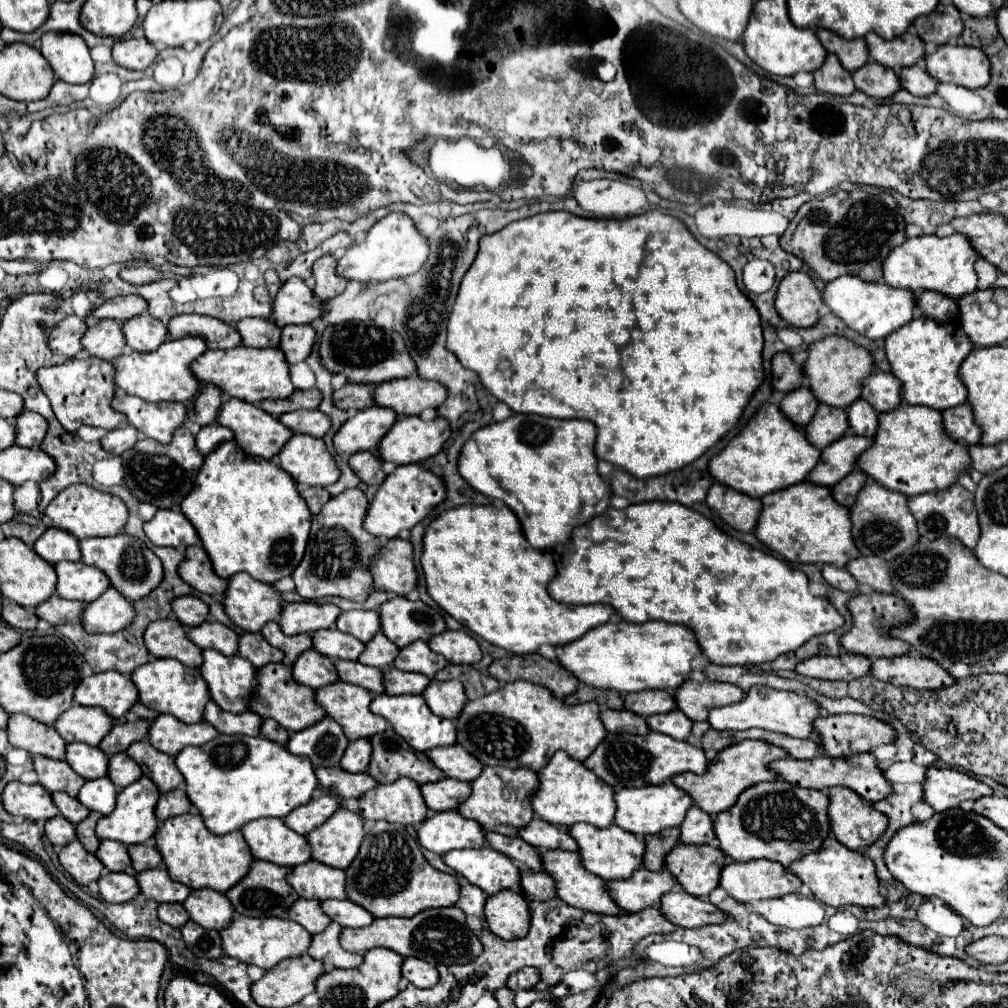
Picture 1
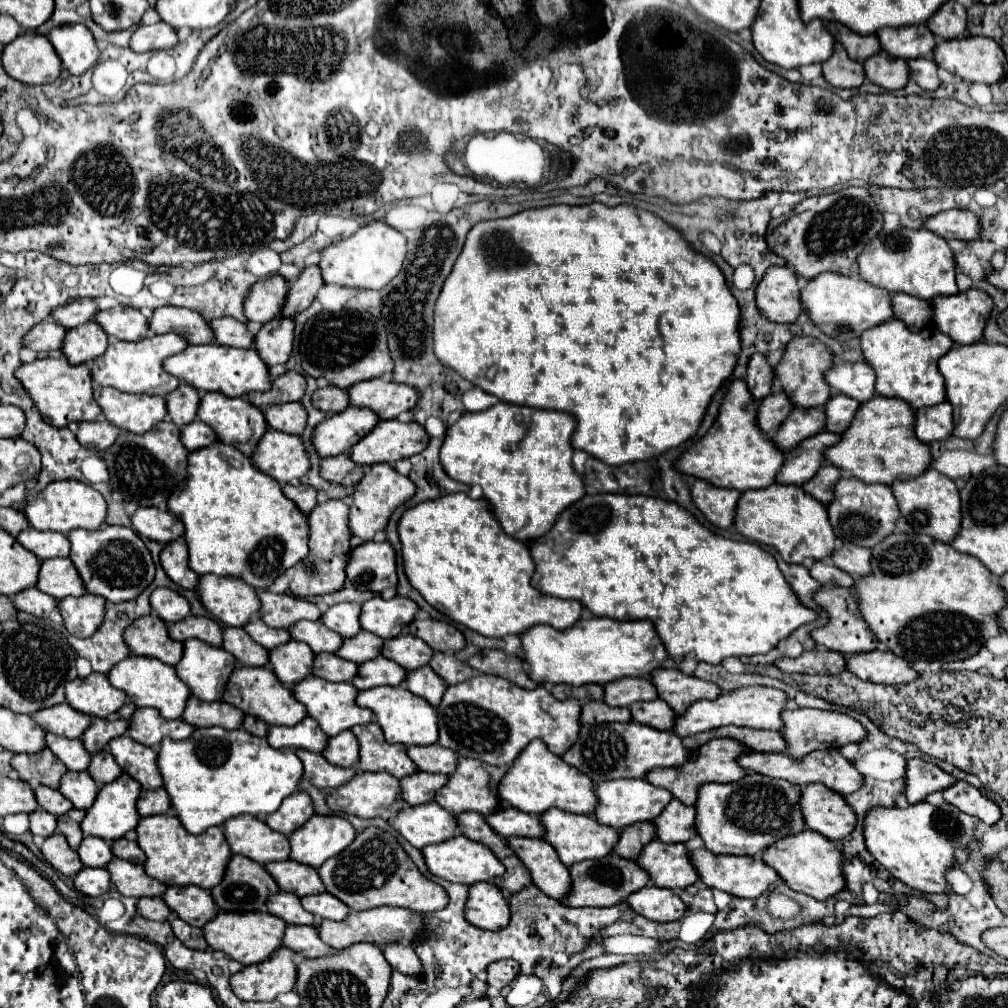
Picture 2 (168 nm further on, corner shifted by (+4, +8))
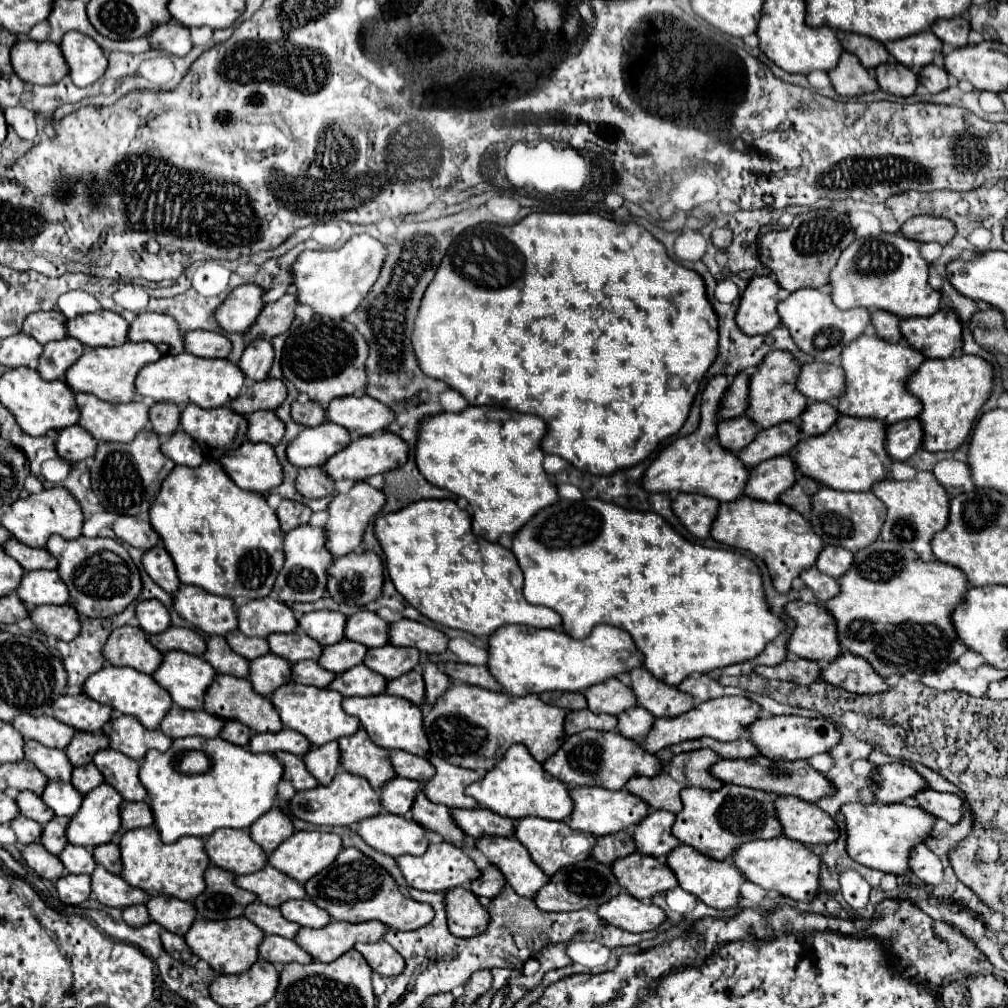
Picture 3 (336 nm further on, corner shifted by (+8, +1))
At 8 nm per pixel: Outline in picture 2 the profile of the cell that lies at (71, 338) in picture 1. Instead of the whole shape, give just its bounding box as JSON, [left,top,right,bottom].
[23,320,65,354]

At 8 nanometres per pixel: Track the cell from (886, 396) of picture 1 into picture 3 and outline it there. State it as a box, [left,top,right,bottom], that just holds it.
[799,363,845,403]

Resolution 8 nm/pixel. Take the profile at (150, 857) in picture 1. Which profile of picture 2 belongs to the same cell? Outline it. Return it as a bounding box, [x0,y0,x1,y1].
[111,838,145,864]

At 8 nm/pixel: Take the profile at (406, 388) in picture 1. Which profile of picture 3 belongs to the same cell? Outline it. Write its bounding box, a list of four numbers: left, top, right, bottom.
[327,393,395,437]

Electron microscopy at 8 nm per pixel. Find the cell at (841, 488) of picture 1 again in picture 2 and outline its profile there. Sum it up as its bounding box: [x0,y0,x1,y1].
[801,464,841,504]

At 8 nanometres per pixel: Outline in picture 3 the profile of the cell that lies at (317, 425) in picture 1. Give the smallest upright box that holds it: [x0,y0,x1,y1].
[247,411,285,445]

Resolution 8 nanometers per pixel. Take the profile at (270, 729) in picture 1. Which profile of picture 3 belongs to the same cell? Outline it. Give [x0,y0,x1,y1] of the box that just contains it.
[219,721,251,749]

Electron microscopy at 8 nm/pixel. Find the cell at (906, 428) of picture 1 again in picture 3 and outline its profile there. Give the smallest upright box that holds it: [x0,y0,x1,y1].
[795,415,893,491]

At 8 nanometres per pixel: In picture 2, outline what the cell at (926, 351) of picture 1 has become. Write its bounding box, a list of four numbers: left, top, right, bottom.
[861,320,951,408]

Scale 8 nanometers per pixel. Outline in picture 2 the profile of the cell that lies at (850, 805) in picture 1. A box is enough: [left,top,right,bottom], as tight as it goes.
[801,784,855,842]

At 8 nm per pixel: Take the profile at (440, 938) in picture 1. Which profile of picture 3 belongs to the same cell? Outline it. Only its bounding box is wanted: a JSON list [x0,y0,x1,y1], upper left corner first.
[295,921,387,961]

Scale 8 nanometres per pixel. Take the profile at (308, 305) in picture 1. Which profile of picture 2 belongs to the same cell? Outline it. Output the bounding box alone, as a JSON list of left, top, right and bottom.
[243,276,289,324]

